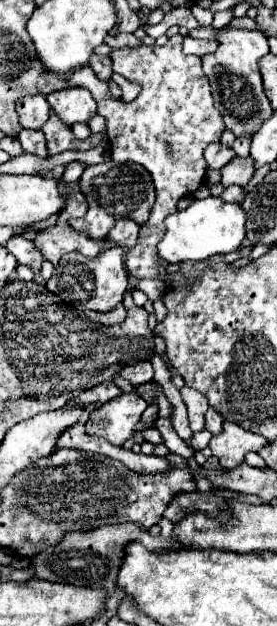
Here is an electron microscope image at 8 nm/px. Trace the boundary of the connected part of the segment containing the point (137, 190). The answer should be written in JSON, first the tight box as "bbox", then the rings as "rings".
{"bbox":[79,161,155,225],"rings":[[[107,161],[107,163],[85,167],[79,185],[81,185],[81,191],[93,197],[103,209],[109,211],[109,215],[113,215],[115,219],[121,219],[121,217],[135,219],[139,225],[143,225],[149,219],[151,207],[155,203],[155,187],[153,187],[149,171],[131,161],[127,163]]]}

